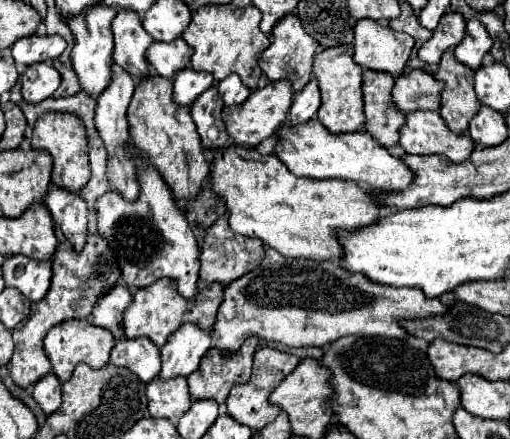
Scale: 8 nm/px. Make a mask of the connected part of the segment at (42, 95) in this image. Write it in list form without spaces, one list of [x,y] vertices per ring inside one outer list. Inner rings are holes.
[[[49,62],[29,66],[21,76],[21,80],[23,80],[21,94],[23,94],[23,100],[29,104],[37,104],[49,98],[61,84],[59,72]]]

